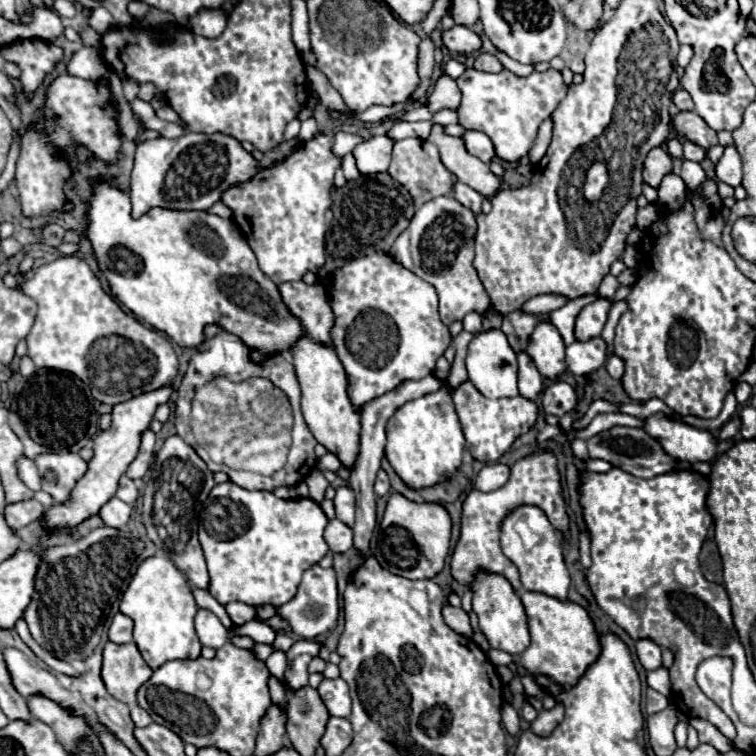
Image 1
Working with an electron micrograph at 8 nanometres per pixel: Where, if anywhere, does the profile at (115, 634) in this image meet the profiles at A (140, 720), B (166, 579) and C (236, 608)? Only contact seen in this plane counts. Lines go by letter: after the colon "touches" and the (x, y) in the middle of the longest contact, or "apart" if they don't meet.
A: apart
B: touches (133, 623)
C: apart

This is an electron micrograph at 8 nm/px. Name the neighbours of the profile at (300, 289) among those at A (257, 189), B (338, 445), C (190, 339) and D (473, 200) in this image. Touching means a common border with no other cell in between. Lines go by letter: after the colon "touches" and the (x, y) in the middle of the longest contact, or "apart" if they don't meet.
A: touches (289, 280)
B: touches (316, 341)
C: touches (290, 311)
D: apart

